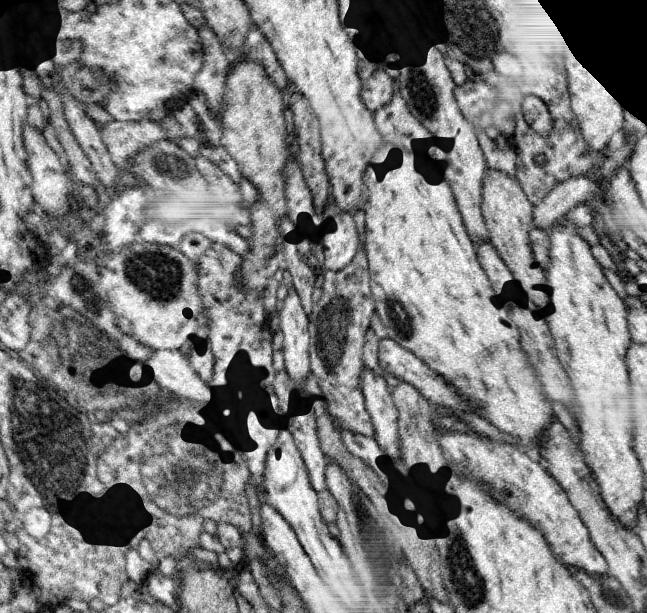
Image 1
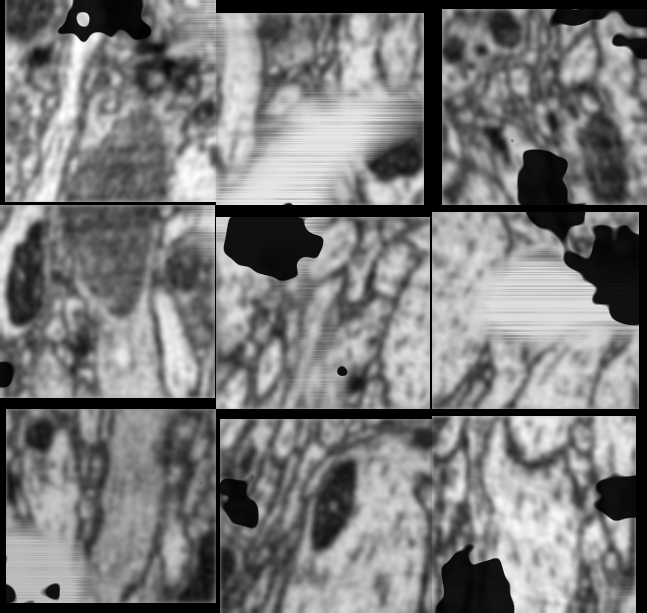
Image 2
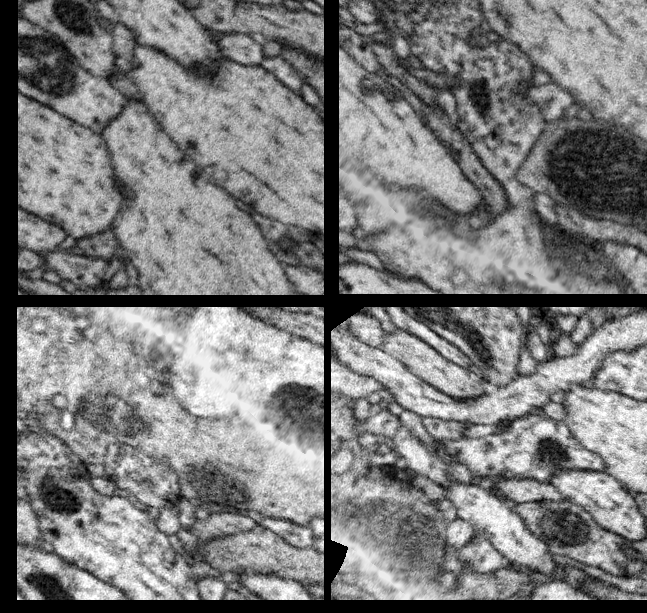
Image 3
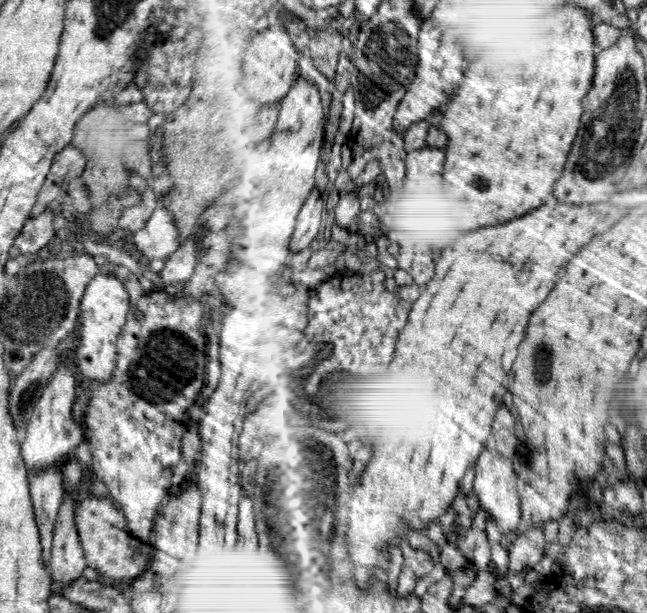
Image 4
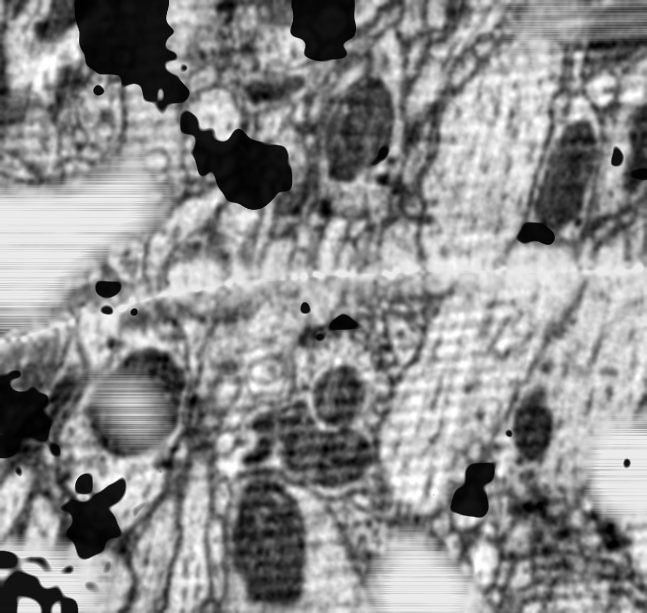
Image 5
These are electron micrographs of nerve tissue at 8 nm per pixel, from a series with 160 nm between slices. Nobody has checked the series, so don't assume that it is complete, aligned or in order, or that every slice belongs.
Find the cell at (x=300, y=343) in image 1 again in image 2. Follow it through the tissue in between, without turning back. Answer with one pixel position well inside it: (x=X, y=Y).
(x=339, y=239)

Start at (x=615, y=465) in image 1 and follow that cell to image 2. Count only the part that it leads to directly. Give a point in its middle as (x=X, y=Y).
(x=561, y=382)

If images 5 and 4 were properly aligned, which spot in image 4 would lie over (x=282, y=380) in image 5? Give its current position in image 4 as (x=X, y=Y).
(x=300, y=323)

